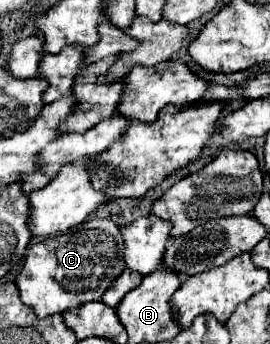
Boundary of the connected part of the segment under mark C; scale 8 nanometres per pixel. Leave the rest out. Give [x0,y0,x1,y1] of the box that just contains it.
[19,219,125,319]

